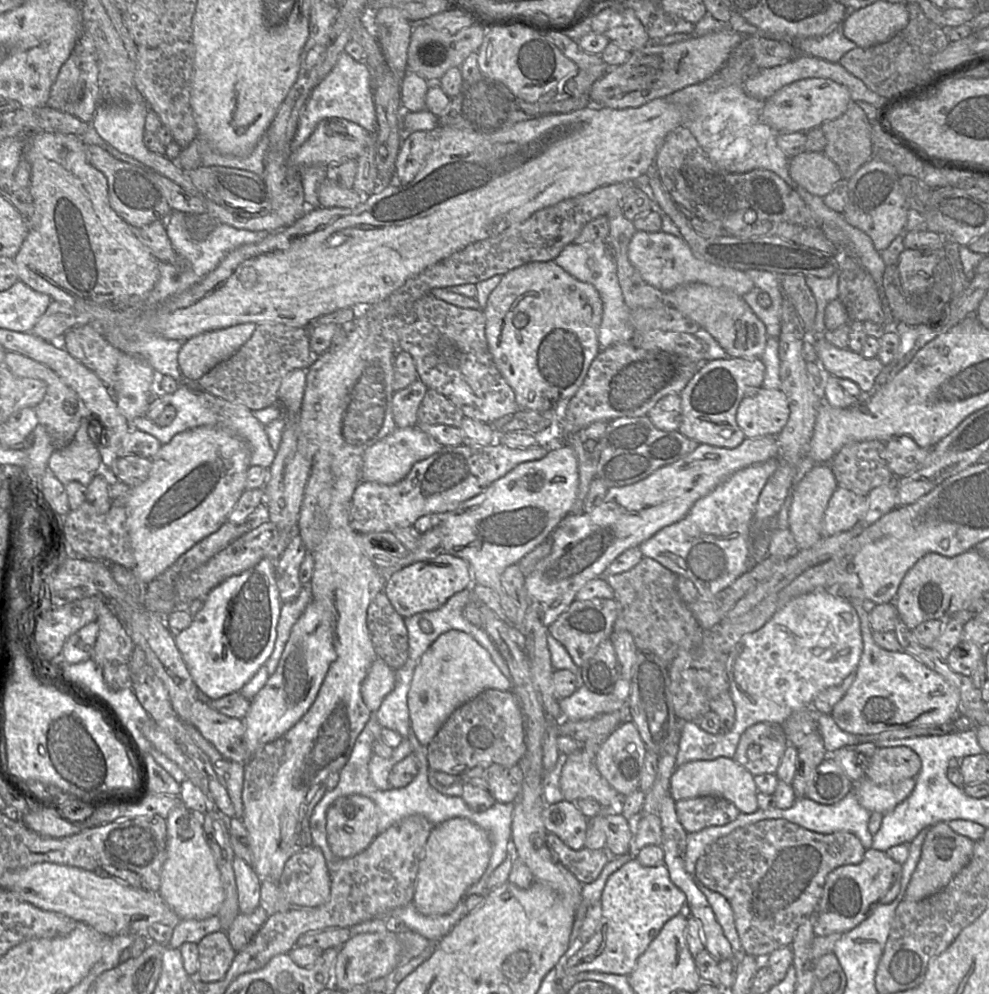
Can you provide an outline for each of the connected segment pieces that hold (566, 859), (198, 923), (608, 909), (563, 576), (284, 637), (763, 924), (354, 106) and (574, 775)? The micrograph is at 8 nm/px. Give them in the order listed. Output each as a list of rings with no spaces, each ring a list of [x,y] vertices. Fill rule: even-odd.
[[[553,833],[547,839],[560,863],[583,885],[593,883],[612,857],[606,848],[573,850]]]
[[[217,916],[202,920],[180,920],[173,927],[173,934],[169,946],[174,949],[179,949],[185,942],[198,944],[206,935],[219,931],[222,931],[222,928]]]
[[[632,858],[628,863],[623,865],[608,878],[602,891],[600,902],[602,907],[602,917],[599,921],[599,924],[597,925],[596,931],[586,943],[579,944],[578,947],[575,949],[575,953],[567,960],[563,969],[563,972],[566,976],[577,975],[581,972],[599,972],[629,976],[635,969],[638,958],[645,952],[651,941],[659,934],[664,924],[673,917],[681,913],[686,913],[686,896],[671,881],[666,866],[664,864],[661,864],[655,867],[646,867],[641,865],[634,858]]]
[[[776,436],[745,438],[735,448],[716,447],[699,444],[698,447],[679,459],[663,466],[647,478],[626,486],[611,487],[603,501],[590,511],[567,515],[551,534],[552,549],[548,556],[539,561],[525,576],[525,588],[530,601],[540,605],[540,619],[546,627],[550,626],[576,599],[577,592],[590,580],[605,577],[608,565],[628,548],[639,546],[662,528],[683,519],[700,498],[709,494],[735,472],[776,458],[778,445]]]
[[[304,584],[302,585],[297,598],[289,603],[283,603],[277,625],[277,636],[274,649],[270,657],[265,662],[269,676],[273,675],[276,671],[294,624],[303,614],[311,601],[310,584]]]
[[[784,819],[762,820],[739,828],[710,844],[695,865],[695,877],[730,903],[742,954],[764,959],[775,950],[792,944],[798,928],[814,913],[827,875],[834,869],[858,864],[866,849],[853,833],[819,834]]]
[[[343,51],[333,69],[313,89],[302,107],[297,130],[291,140],[291,150],[297,149],[307,141],[320,121],[331,117],[346,119],[374,134],[378,129],[378,121],[371,83],[371,72],[367,65],[364,62],[355,61]]]
[[[582,749],[569,754],[560,776],[560,789],[565,801],[576,802],[579,799],[596,800],[603,807],[601,813],[621,813],[625,795],[618,793],[600,774],[595,758]]]

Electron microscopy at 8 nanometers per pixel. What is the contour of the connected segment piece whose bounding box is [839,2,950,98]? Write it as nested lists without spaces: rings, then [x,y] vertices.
[[[906,3],[906,7],[909,21],[903,30],[884,43],[868,48],[857,46],[839,61],[848,72],[884,98],[927,82],[935,73],[930,68],[932,57],[943,51],[950,42],[944,28],[930,20],[917,3]]]

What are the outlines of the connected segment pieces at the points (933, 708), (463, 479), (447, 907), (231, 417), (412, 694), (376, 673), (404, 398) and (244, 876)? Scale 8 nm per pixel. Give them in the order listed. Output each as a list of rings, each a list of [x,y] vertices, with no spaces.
[[[845,599],[859,616],[863,650],[854,682],[831,712],[835,723],[851,734],[873,735],[887,730],[940,725],[960,715],[959,690],[909,653],[888,651],[878,646],[872,637],[869,612],[864,608],[863,600]]]
[[[500,443],[487,446],[443,446],[428,458],[416,462],[407,476],[396,484],[385,485],[371,481],[361,481],[356,487],[350,506],[349,524],[357,533],[392,532],[397,528],[413,526],[421,516],[444,514],[456,509],[463,502],[483,492],[517,465],[543,458],[550,448],[536,444],[528,448],[510,448]]]
[[[452,818],[434,827],[428,837],[416,880],[413,903],[427,916],[439,916],[454,910],[466,896],[467,889],[476,883],[487,869],[491,855],[491,842],[485,830],[466,818]]]
[[[181,383],[178,389],[172,394],[162,396],[162,393],[157,392],[157,398],[159,397],[163,397],[169,405],[174,406],[176,416],[173,421],[169,425],[159,426],[154,420],[143,416],[134,419],[131,423],[131,427],[154,436],[161,444],[168,443],[176,435],[177,431],[187,430],[191,425],[201,424],[204,426],[227,427],[237,432],[236,434],[248,444],[251,452],[251,466],[260,465],[269,468],[273,463],[276,452],[269,443],[264,425],[253,416],[252,410],[248,407],[229,402],[187,383]]]
[[[450,630],[432,643],[415,668],[407,695],[410,726],[427,747],[456,709],[488,689],[511,691],[511,686],[483,646],[463,631]]]
[[[377,657],[361,685],[362,699],[372,713],[379,709],[385,696],[394,689],[395,682],[395,670]]]
[[[418,378],[392,397],[392,414],[396,427],[412,428],[418,420],[418,407],[428,388]]]
[[[236,857],[233,869],[238,893],[239,913],[251,914],[260,905],[261,880],[251,865]]]

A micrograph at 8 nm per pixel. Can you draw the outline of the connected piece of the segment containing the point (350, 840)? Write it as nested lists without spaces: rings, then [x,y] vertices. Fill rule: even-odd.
[[[362,795],[337,798],[326,813],[326,831],[329,847],[339,859],[351,858],[367,849],[378,835],[378,814],[375,803]]]

